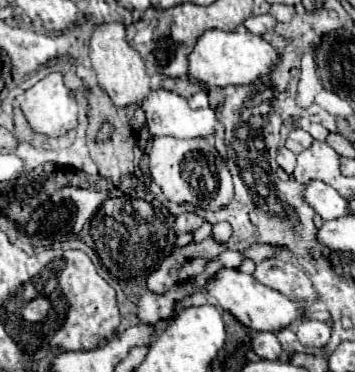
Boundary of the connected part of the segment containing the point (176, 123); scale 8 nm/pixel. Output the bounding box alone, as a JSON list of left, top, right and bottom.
[141,88,217,142]

